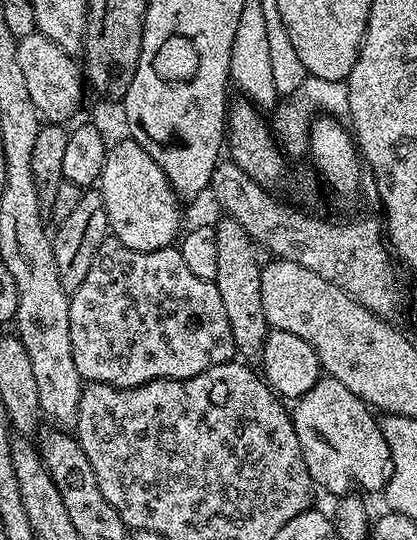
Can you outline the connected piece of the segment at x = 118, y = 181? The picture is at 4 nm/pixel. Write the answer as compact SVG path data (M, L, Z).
M124 137L121 143L112 143L108 149L108 156L104 162L104 168L98 180L98 190L102 201L106 205L106 217L108 218L108 230L124 247L129 247L132 253L138 251L157 251L163 247L171 247L177 242L181 234L180 227L180 206L181 200L173 189L172 183L162 173L158 161L142 149L130 137Z

